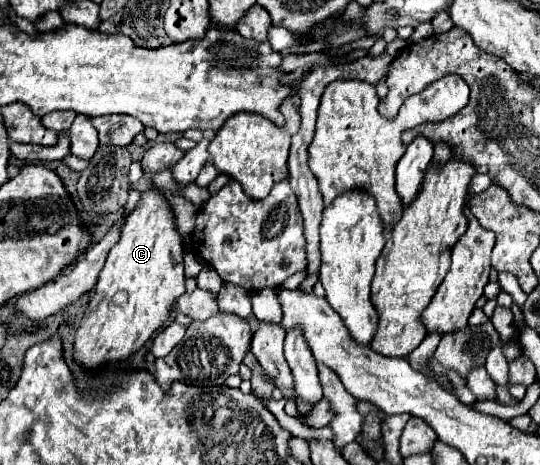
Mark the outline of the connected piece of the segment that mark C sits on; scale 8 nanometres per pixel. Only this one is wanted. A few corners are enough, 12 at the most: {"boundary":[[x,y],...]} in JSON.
{"boundary":[[140,194],[76,330],[86,368],[124,360],[184,294],[182,234]]}

